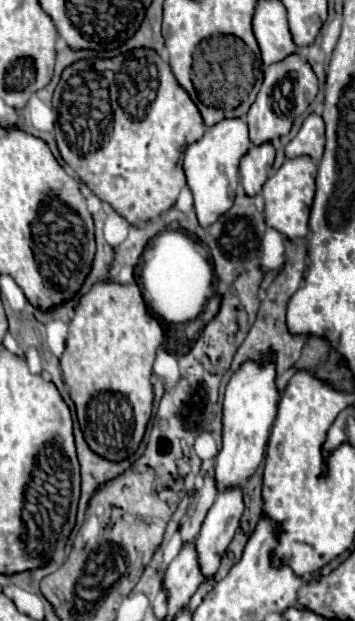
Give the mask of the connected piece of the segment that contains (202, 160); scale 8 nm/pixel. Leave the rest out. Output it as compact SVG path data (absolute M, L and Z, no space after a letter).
M223 118L221 122L207 126L205 134L187 146L183 168L195 198L197 218L203 226L213 224L223 212L227 212L227 208L231 208L239 186L239 160L247 148L251 148L251 140L247 136L247 124L241 118Z

